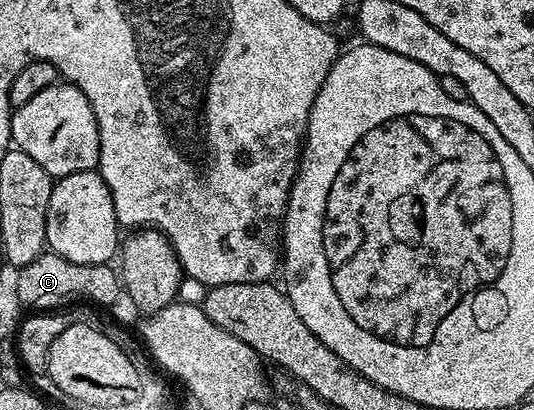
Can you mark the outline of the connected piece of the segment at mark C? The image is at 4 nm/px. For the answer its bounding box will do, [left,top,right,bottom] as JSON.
[17,253,124,313]

